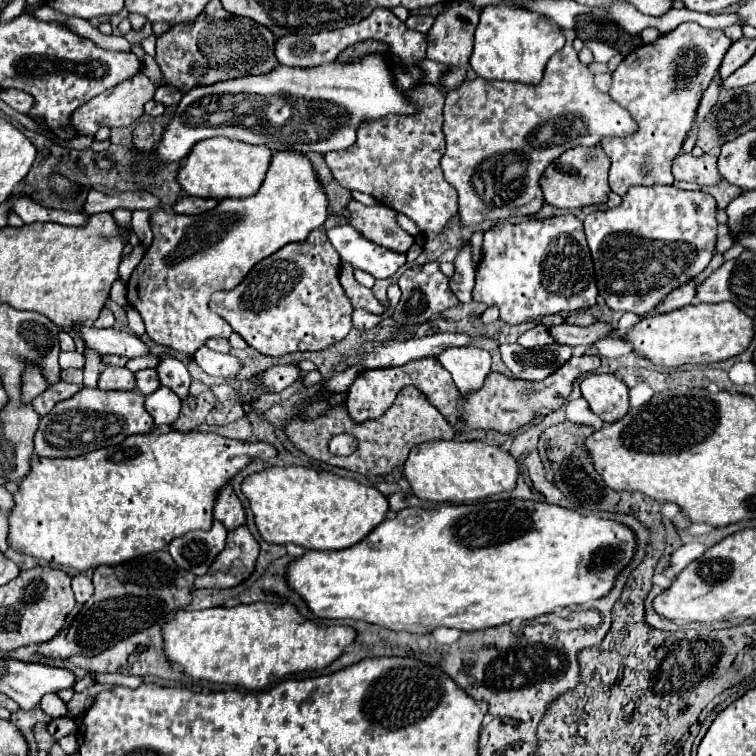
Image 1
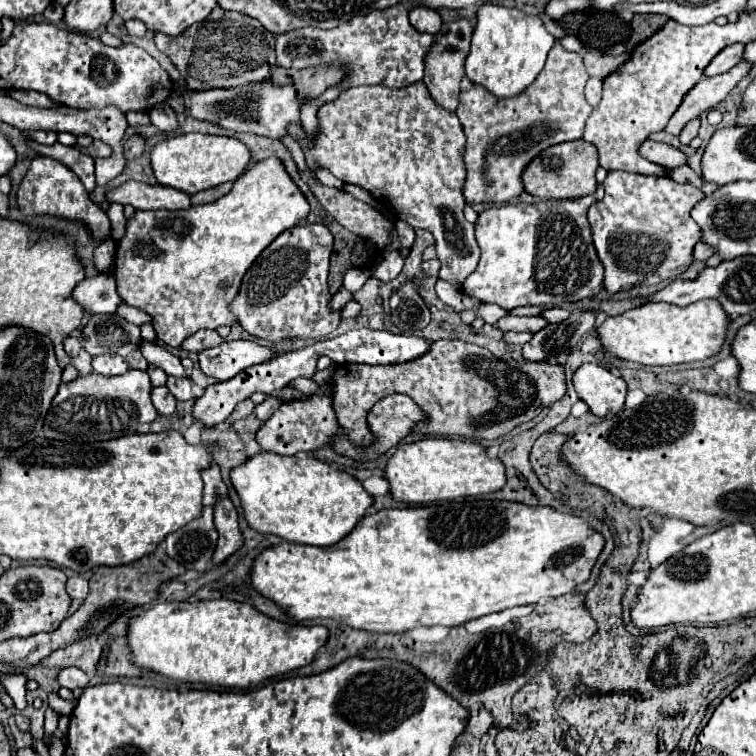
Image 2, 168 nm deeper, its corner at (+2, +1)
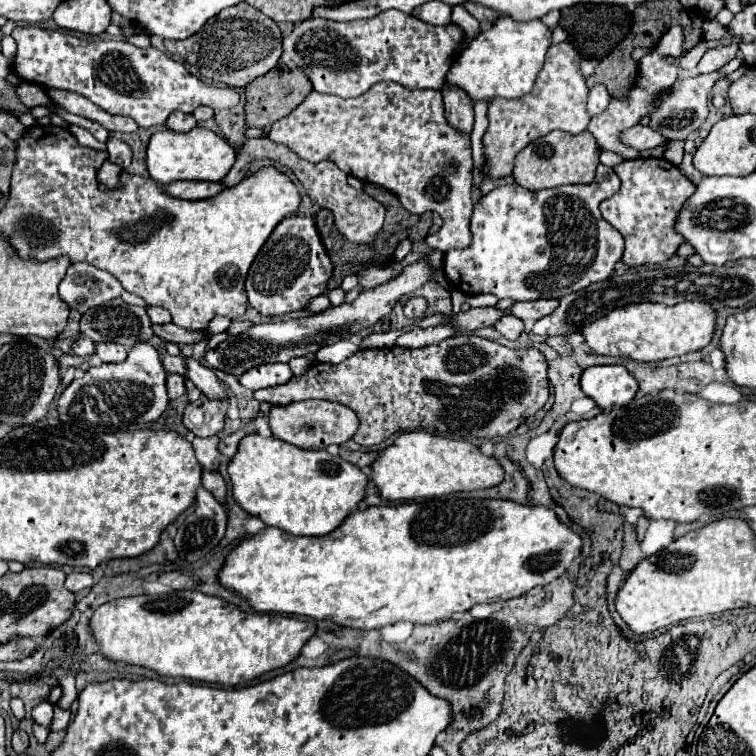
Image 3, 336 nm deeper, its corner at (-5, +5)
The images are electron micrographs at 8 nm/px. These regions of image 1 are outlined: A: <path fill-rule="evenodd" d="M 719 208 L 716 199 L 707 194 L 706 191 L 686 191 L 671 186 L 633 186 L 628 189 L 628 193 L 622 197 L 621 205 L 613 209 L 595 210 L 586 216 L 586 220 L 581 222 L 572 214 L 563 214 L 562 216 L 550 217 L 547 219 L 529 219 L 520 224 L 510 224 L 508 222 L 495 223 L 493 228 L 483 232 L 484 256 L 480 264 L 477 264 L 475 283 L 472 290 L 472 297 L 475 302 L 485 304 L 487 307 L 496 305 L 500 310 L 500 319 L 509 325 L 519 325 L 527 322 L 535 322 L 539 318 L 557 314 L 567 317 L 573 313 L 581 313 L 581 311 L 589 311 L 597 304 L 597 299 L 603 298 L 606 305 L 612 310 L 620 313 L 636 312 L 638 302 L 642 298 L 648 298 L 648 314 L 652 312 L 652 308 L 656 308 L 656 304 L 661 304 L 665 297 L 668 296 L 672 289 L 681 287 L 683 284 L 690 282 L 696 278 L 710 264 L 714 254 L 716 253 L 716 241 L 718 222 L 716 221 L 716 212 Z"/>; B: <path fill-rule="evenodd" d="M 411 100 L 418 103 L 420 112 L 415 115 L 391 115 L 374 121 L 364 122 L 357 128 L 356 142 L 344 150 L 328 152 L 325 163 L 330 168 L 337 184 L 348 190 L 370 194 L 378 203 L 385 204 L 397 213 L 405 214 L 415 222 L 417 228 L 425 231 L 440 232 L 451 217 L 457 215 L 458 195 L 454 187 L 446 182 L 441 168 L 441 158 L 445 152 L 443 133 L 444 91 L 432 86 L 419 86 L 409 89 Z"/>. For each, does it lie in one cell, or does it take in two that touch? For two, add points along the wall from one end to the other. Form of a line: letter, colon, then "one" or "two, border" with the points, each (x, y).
A: two, border (583, 222), (583, 232), (590, 252), (596, 288), (599, 295)
B: one

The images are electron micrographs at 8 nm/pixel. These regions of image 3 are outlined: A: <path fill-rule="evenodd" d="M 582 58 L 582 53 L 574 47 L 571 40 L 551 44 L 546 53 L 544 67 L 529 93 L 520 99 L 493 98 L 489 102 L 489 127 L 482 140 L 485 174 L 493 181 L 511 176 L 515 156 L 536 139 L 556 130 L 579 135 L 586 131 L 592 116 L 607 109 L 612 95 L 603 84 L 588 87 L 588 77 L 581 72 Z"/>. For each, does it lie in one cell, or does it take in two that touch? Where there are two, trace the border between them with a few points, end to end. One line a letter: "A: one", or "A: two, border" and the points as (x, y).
A: two, border (590, 88), (587, 94), (586, 110), (592, 115)

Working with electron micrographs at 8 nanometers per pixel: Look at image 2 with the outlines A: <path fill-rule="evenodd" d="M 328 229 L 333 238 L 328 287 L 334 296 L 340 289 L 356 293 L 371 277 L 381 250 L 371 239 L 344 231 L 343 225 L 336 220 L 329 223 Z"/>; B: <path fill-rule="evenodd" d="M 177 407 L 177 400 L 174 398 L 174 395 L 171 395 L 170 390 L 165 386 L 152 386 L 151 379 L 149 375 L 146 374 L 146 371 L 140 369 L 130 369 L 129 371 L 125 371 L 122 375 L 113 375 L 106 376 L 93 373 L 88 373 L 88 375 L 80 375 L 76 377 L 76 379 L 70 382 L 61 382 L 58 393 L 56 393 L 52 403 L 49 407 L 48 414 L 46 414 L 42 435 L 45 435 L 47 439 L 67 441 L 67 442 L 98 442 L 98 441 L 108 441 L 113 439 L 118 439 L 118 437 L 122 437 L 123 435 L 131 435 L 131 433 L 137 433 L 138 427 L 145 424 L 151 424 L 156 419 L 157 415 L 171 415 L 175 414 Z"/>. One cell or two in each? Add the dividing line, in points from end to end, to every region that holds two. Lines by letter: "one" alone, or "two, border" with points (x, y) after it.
A: two, border (371, 270), (360, 267), (350, 268), (342, 277), (343, 287)
B: two, border (153, 386), (150, 392), (151, 403), (158, 414)

